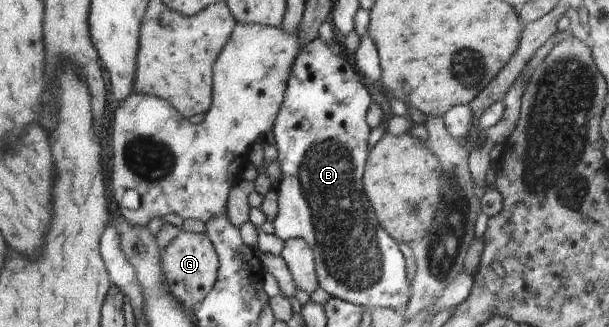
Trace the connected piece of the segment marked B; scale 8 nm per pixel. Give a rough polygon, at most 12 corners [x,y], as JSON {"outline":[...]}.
{"outline":[[316,37],[271,141],[273,234],[365,309],[412,297],[362,188],[370,94]]}

